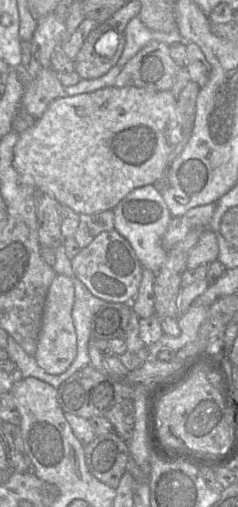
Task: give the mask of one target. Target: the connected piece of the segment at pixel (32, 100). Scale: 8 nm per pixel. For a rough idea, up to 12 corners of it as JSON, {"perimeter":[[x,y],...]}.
{"perimeter":[[45,68],[25,83],[20,107],[39,119],[67,95],[58,72]]}

